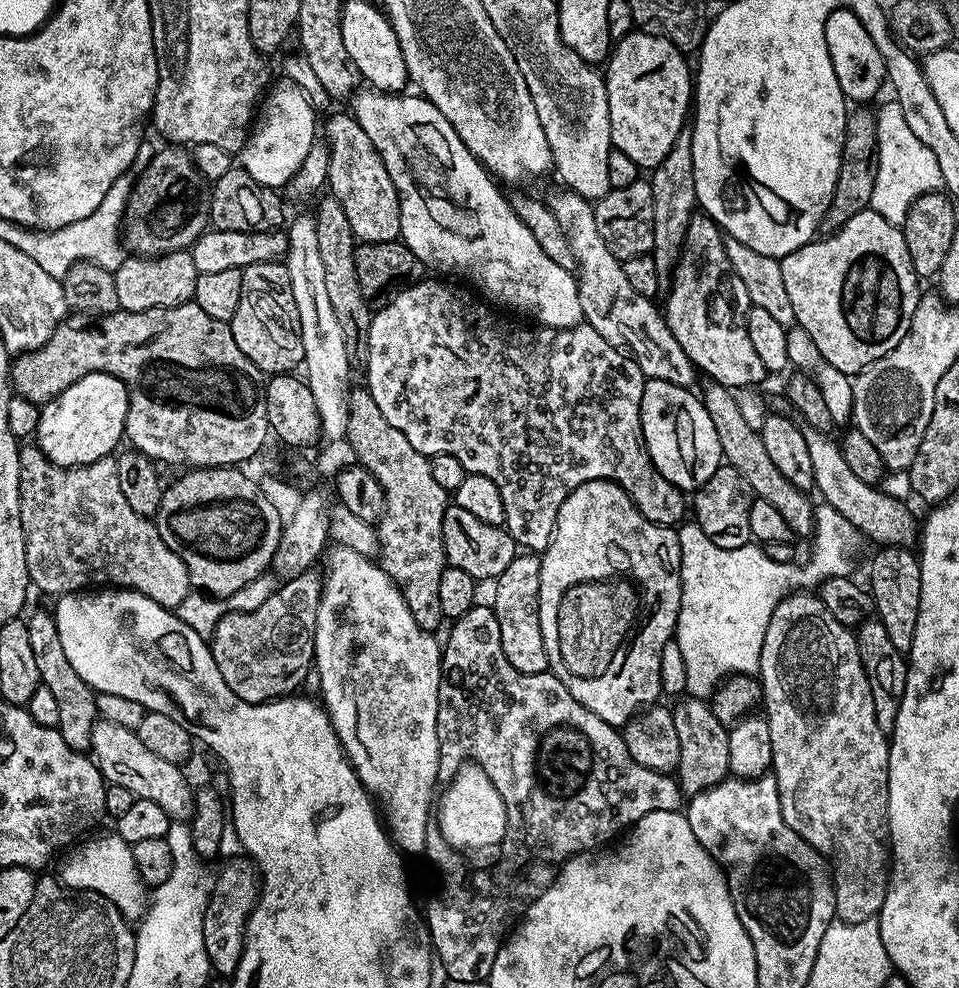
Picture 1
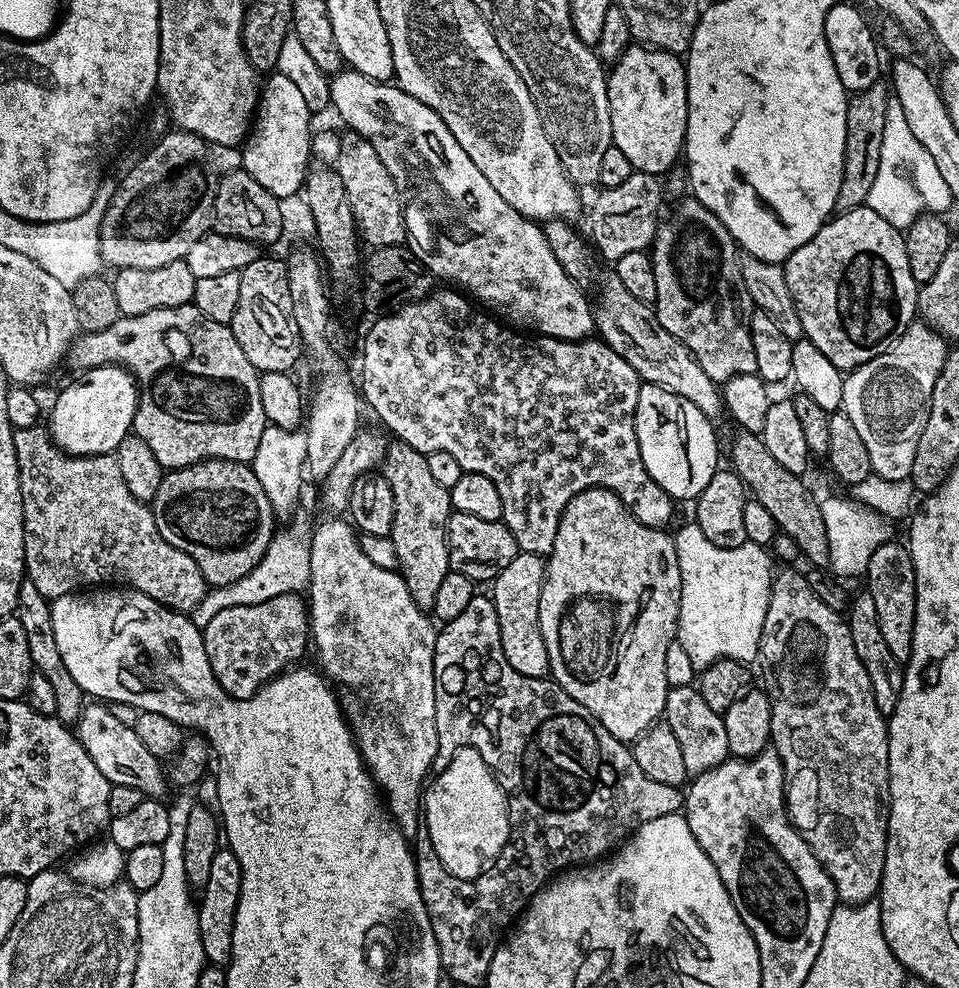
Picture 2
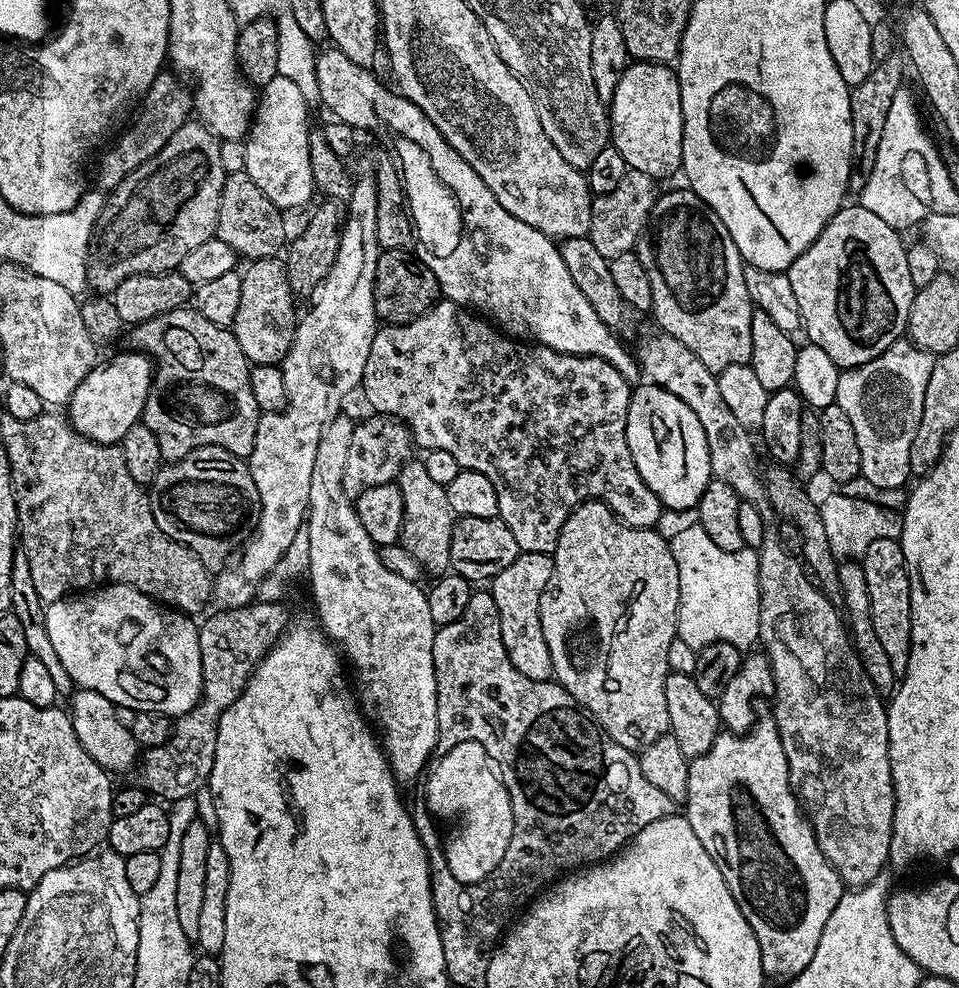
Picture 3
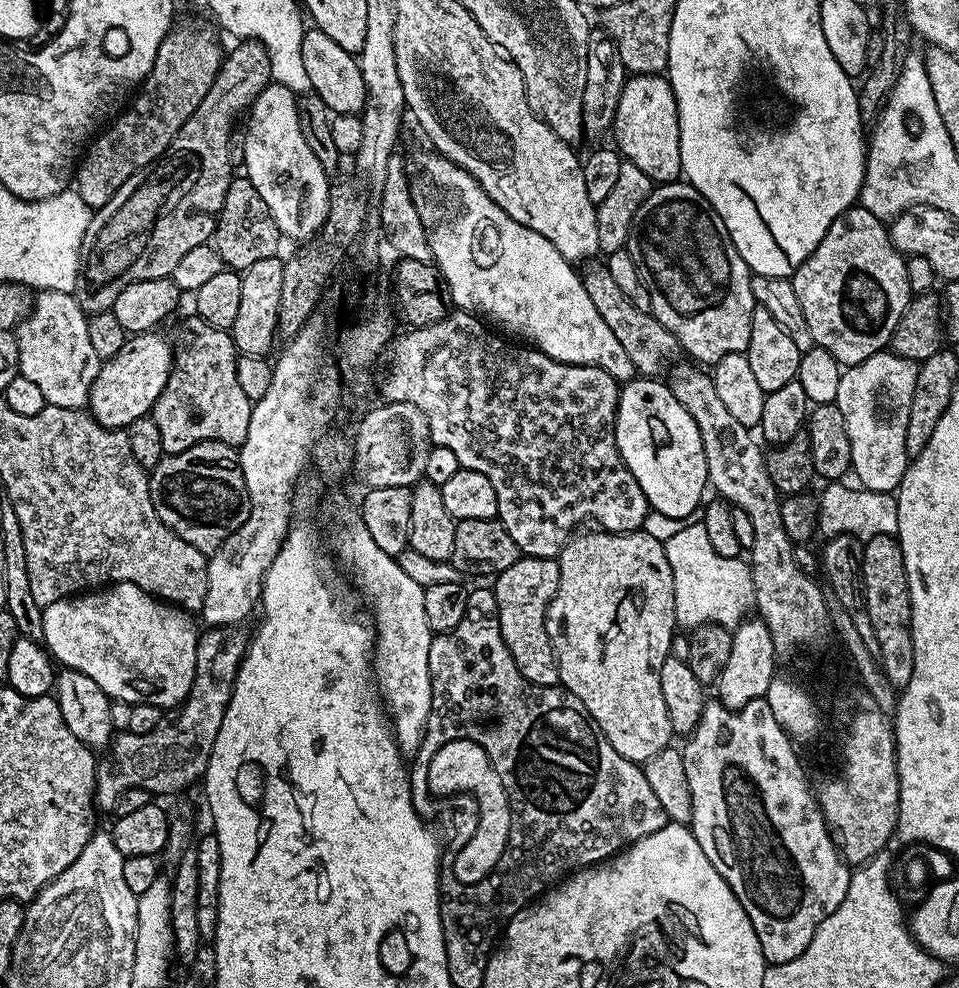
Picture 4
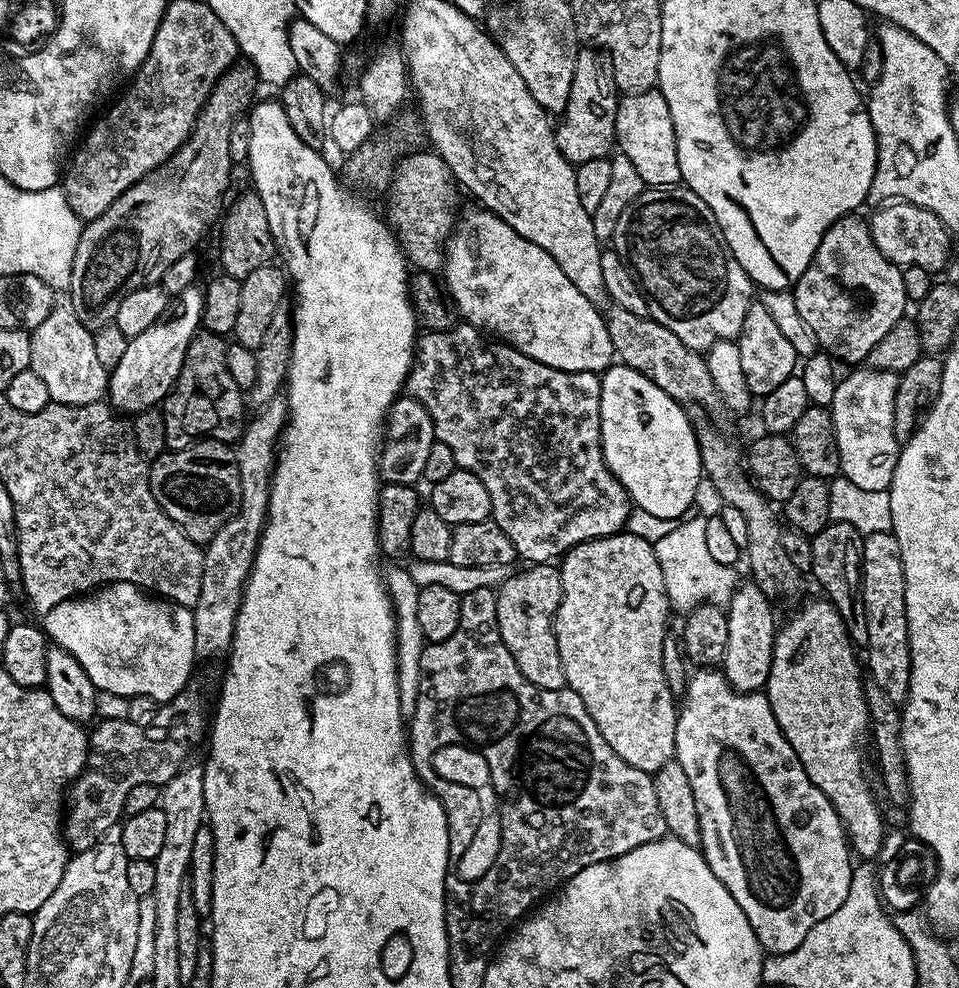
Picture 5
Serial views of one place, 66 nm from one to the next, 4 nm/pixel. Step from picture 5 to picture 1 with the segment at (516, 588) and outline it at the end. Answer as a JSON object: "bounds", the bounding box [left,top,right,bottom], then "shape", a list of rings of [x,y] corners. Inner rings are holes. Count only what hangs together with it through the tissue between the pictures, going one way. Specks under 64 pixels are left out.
{"bounds":[490,554,549,674],"shape":[[[518,554],[514,558],[514,562],[510,562],[510,566],[506,566],[506,570],[502,570],[502,574],[497,576],[494,581],[496,587],[496,597],[490,600],[490,607],[498,618],[498,634],[502,638],[502,654],[506,654],[506,662],[510,662],[510,666],[514,666],[514,670],[518,670],[522,674],[542,674],[549,671],[548,655],[546,654],[546,642],[542,642],[542,626],[538,618],[538,598],[540,597],[540,556],[536,554]]]}

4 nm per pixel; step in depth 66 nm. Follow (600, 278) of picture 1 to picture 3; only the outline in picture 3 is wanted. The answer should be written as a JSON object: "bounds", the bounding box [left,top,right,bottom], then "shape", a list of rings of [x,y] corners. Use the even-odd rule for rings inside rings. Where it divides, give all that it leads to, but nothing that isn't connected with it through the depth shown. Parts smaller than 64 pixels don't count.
{"bounds":[634,330,773,522],"shape":[[[659,330],[653,331],[653,336],[644,336],[640,345],[634,348],[634,355],[640,365],[641,373],[651,383],[657,384],[659,388],[665,388],[674,398],[682,398],[690,410],[702,422],[702,432],[706,434],[706,446],[710,450],[710,466],[715,479],[726,482],[745,504],[753,504],[758,510],[760,517],[766,522],[773,519],[771,502],[768,501],[765,488],[765,477],[761,469],[756,469],[756,444],[752,441],[753,433],[748,431],[738,418],[734,418],[730,407],[722,399],[722,390],[718,390],[716,381],[717,373],[714,373],[678,338],[668,336]]]}

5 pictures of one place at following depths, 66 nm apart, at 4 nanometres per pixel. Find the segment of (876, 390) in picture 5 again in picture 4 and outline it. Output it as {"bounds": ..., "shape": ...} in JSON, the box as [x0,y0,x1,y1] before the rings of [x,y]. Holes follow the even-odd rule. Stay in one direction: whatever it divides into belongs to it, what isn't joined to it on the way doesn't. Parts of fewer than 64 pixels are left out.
{"bounds":[834,350,918,493],"shape":[[[891,350],[875,352],[861,364],[853,364],[841,371],[834,403],[838,406],[838,410],[842,410],[842,418],[846,418],[852,472],[860,479],[857,480],[859,487],[890,493],[895,493],[899,489],[910,463],[906,450],[906,426],[910,422],[910,406],[914,402],[914,386],[918,382],[918,372],[917,361],[897,356]]]}

